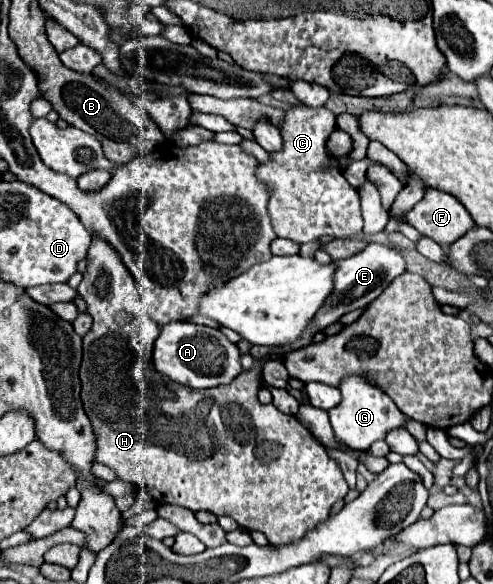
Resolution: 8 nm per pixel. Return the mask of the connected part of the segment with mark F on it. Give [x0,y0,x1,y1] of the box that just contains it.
[406,187,474,245]

